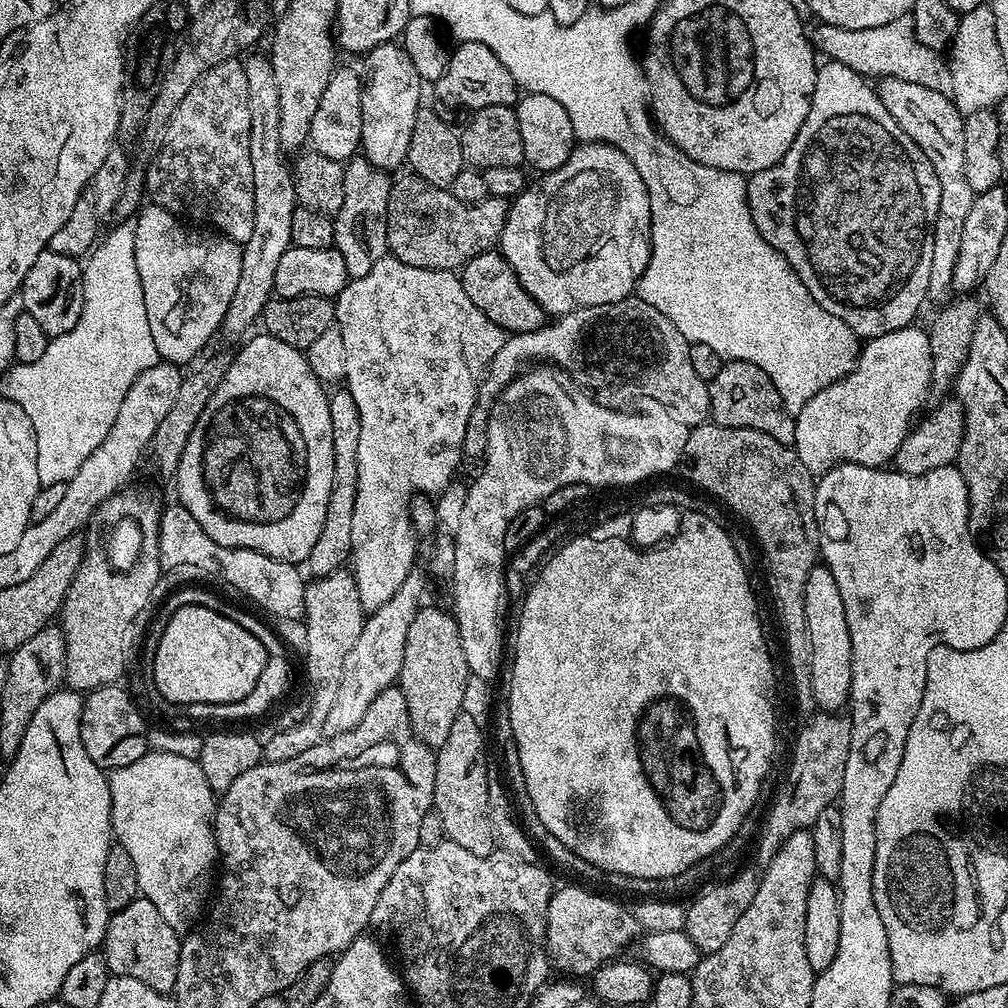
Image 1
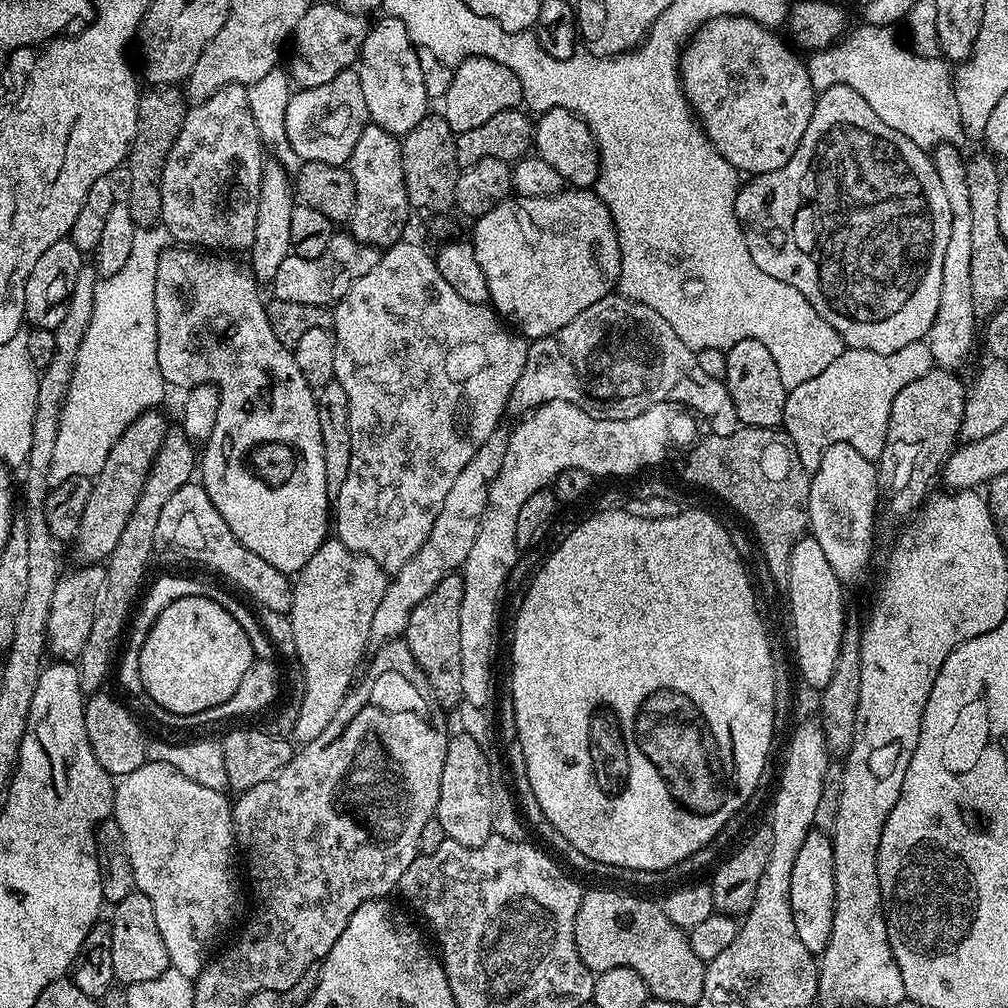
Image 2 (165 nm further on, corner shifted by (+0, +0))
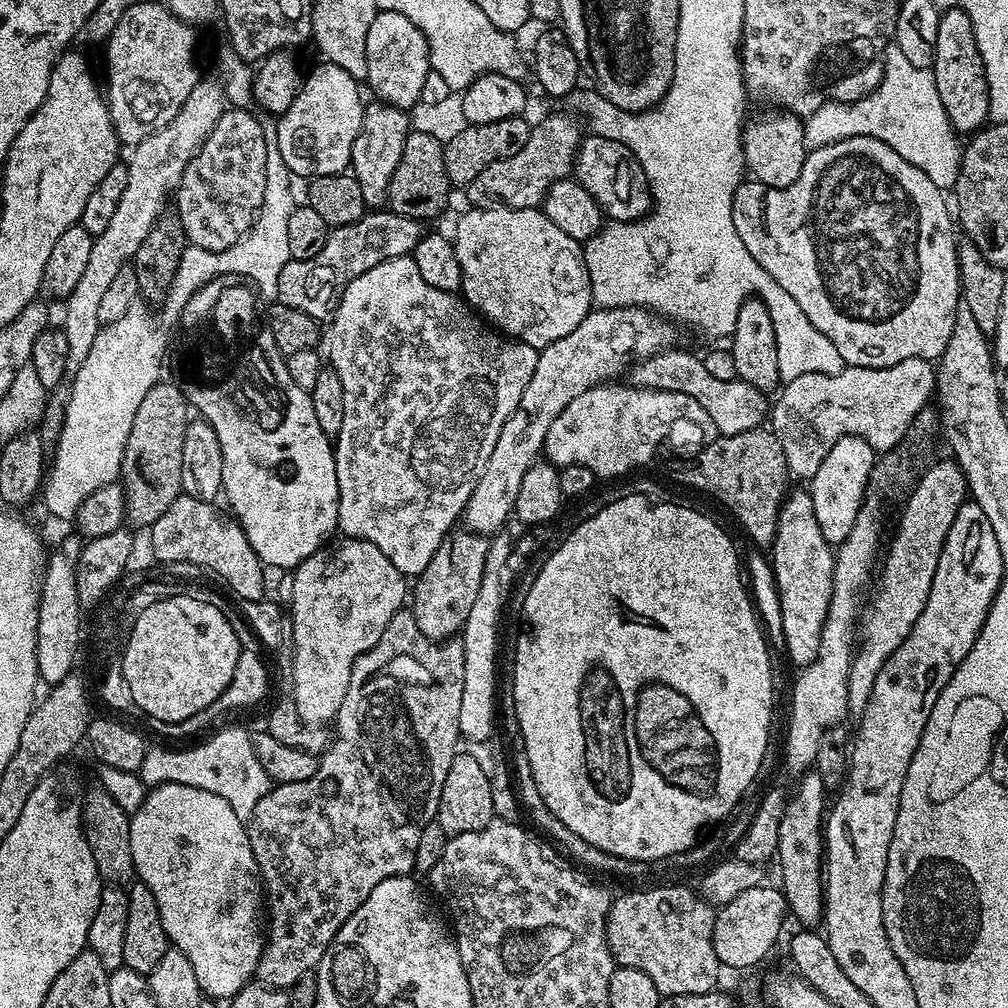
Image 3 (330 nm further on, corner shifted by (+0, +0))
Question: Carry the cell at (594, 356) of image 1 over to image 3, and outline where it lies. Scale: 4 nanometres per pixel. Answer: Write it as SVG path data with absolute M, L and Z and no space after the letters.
M673 346L667 352L659 352L645 360L633 363L630 368L631 387L657 388L670 390L678 394L690 394L714 418L721 436L742 434L746 430L754 430L765 423L770 412L770 400L765 393L739 378L730 382L721 382L706 371L703 359L692 352L683 352L680 346Z

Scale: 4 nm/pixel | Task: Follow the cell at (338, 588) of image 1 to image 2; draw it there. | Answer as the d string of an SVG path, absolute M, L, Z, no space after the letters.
M329 538L314 550L310 562L295 573L292 585L292 610L290 619L294 630L295 659L300 660L304 667L304 696L299 697L301 710L295 719L291 739L297 745L303 746L314 742L314 738L324 736L330 729L334 714L338 714L338 706L348 697L353 687L352 680L364 651L370 648L374 613L378 610L378 602L382 602L382 594L386 594L386 586L390 579L389 573L378 566L378 562L369 556L358 554L335 538Z

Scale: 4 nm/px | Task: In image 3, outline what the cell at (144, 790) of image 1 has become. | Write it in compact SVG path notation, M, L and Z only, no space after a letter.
M157 784L147 793L137 812L130 816L130 854L134 854L134 866L139 883L144 884L154 894L154 902L158 902L158 914L162 914L162 930L166 930L171 947L186 954L194 975L198 977L198 986L205 997L217 1002L227 1002L244 989L256 975L256 967L264 953L266 943L262 935L262 917L266 912L266 893L262 887L260 867L254 858L254 850L250 846L248 829L245 821L230 810L230 802L226 798L218 798L218 794L210 794L210 790L198 790L198 786L185 784Z

